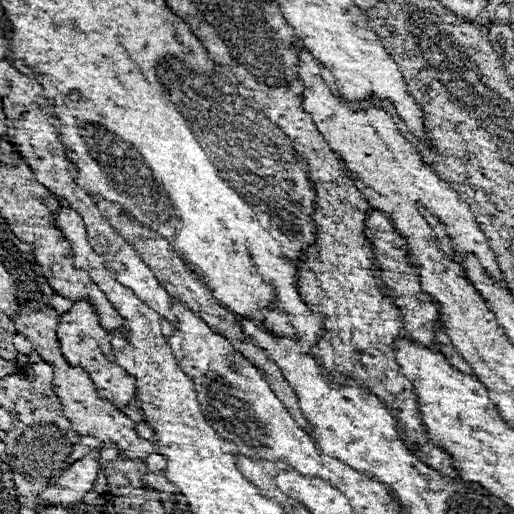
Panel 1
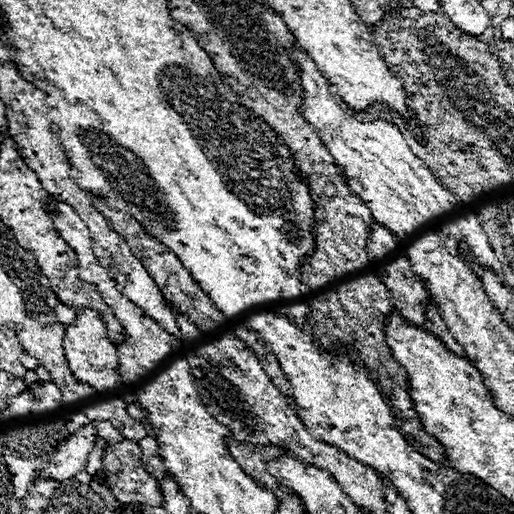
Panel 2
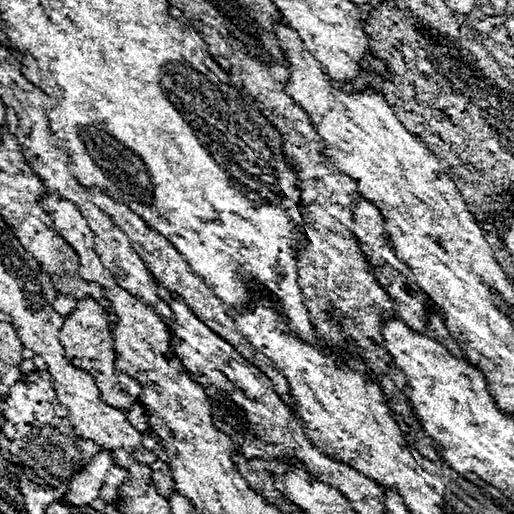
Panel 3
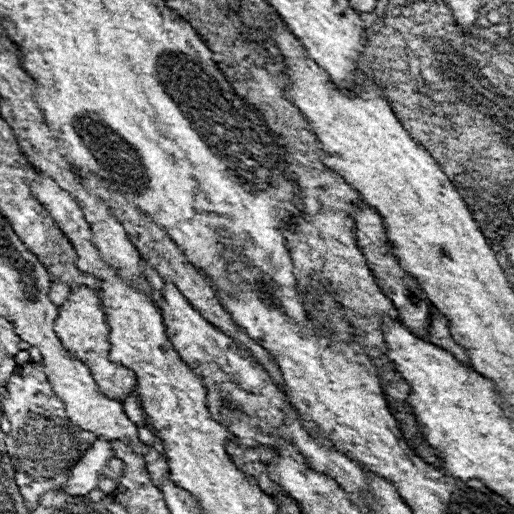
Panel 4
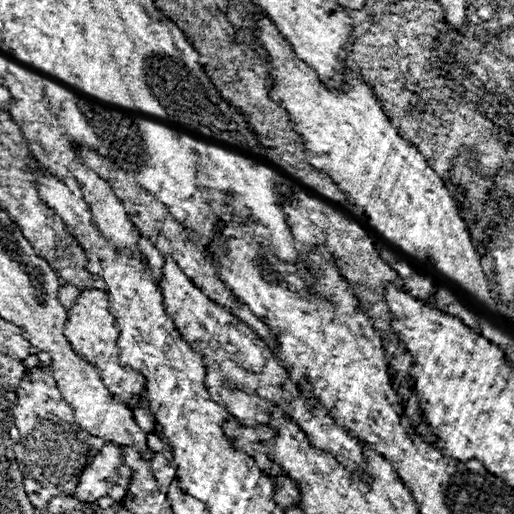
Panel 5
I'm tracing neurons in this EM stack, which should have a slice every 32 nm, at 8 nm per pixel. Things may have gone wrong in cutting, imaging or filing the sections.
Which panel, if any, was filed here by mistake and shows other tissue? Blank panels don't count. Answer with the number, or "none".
none

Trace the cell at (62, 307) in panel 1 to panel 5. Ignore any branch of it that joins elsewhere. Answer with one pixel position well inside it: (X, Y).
(67, 295)

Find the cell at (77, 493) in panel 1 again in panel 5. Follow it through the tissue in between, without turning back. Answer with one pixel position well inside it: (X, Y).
(97, 482)

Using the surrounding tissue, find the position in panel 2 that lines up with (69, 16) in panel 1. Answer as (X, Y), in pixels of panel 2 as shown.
(72, 23)

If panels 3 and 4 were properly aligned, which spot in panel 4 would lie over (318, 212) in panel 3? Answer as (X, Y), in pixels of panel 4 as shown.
(322, 220)

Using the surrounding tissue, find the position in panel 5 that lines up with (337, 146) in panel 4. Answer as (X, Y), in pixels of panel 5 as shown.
(325, 146)

